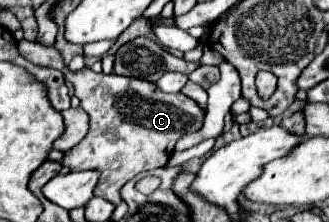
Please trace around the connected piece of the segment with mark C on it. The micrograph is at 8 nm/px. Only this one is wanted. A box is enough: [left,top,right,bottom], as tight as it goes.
[18,39,204,205]

